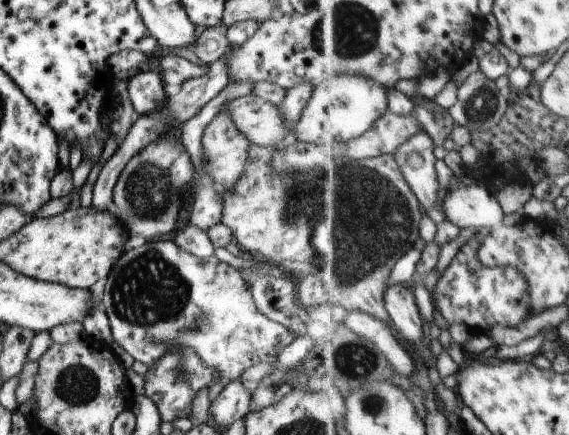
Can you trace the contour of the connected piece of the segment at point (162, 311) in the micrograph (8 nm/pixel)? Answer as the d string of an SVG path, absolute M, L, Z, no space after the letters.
M172 239L167 241L154 240L152 242L146 242L141 247L124 251L124 253L122 253L122 257L120 257L120 259L112 265L112 269L110 269L110 273L108 273L104 288L104 295L100 305L106 312L110 321L113 339L134 358L134 361L140 361L140 363L144 363L147 367L152 367L152 365L154 365L154 363L156 363L162 355L166 355L166 353L170 353L170 351L174 351L174 349L190 347L190 349L194 349L194 351L196 351L196 355L202 359L202 363L204 363L204 365L208 365L208 367L216 369L220 375L220 379L209 387L210 407L212 407L212 403L218 399L218 395L224 391L224 387L226 387L226 385L230 385L230 383L234 380L237 380L238 377L240 377L246 369L252 367L252 365L258 365L258 363L269 363L274 367L275 361L278 359L278 354L283 349L286 349L286 347L294 341L296 336L295 333L290 331L287 327L280 325L278 322L273 322L271 319L264 316L263 313L258 311L253 293L245 282L242 272L236 270L228 263L220 261L215 255L207 257L206 259L200 259L187 251L182 251L182 249L180 249L180 247L178 247Z

